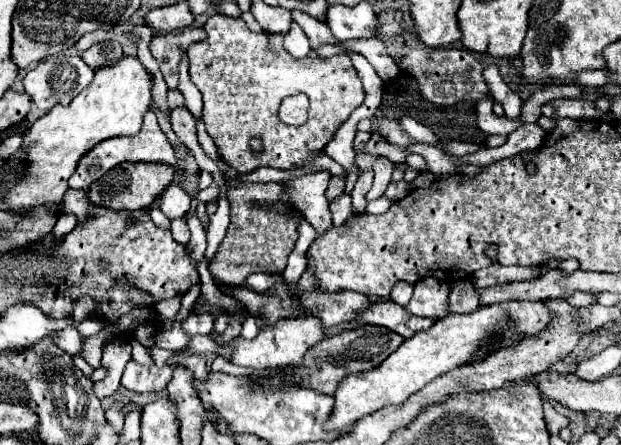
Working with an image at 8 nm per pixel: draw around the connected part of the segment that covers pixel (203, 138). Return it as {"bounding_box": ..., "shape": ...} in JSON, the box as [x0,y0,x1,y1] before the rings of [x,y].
{"bounding_box":[196,120,228,175],"shape":[[[196,120],[196,131],[198,136],[198,142],[202,147],[204,153],[217,163],[221,174],[225,175],[228,168],[225,168],[221,165],[221,159],[217,157],[217,148],[212,138],[207,134],[202,120]]]}

